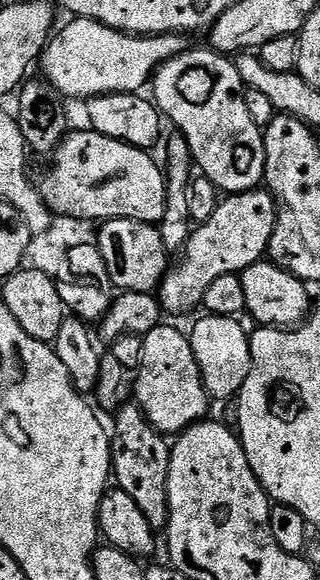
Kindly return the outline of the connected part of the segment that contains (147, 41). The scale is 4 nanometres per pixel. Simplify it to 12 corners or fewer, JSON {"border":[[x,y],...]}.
{"border":[[73,18],[42,56],[68,101],[143,92],[186,50]]}

